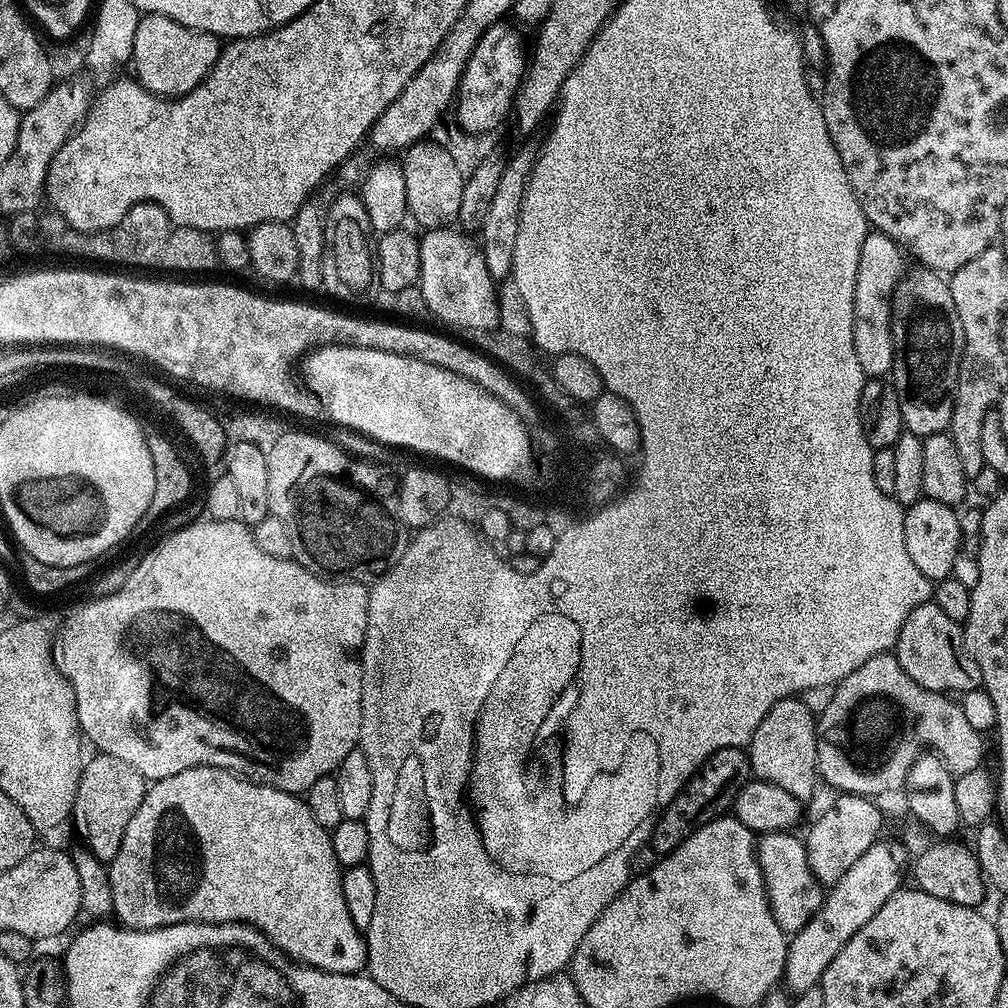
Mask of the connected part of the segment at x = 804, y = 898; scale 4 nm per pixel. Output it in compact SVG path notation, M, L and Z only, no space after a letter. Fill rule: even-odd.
M791 831L766 832L759 837L758 855L764 871L764 885L768 889L768 902L778 926L786 934L794 934L810 922L810 918L824 905L825 885L816 876L808 860L808 845Z

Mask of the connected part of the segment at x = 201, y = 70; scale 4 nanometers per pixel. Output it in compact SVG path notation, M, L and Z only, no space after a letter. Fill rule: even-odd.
M149 12L141 15L138 30L134 30L134 50L130 68L133 68L135 79L139 84L159 98L179 98L190 90L204 83L211 73L214 62L218 62L222 47L221 37L209 32L199 32L190 26L182 26L182 22L174 22L174 18L166 18L162 12Z

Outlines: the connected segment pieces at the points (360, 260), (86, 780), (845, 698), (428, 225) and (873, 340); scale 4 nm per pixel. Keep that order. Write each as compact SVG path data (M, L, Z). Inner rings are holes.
M359 195L342 196L330 204L324 222L324 259L322 261L322 288L340 300L356 300L371 284L374 284L374 244L368 236L373 235L370 218L366 218L366 206Z
M96 754L85 763L84 772L78 782L78 794L72 807L71 823L76 823L76 832L81 836L83 847L101 862L111 862L122 846L122 838L126 834L126 826L130 826L130 818L142 806L142 798L146 791L146 781L130 762L122 762L122 758Z
M881 654L862 662L860 672L847 683L835 685L833 692L824 713L818 716L815 765L819 779L837 788L837 793L881 798L888 791L903 789L904 763L914 759L919 748L943 752L947 771L956 776L981 767L985 737L966 722L959 703L951 695L918 686L902 670L895 655ZM852 736L864 740L864 748L856 748Z
M425 138L403 151L404 177L406 178L406 202L409 217L421 224L421 229L446 228L456 224L458 206L462 206L462 190L466 179L460 173L460 164L432 138Z
M869 231L866 242L862 242L854 294L854 344L864 375L868 378L887 377L896 361L897 346L892 337L892 314L894 297L905 279L904 256L905 249L884 232Z

